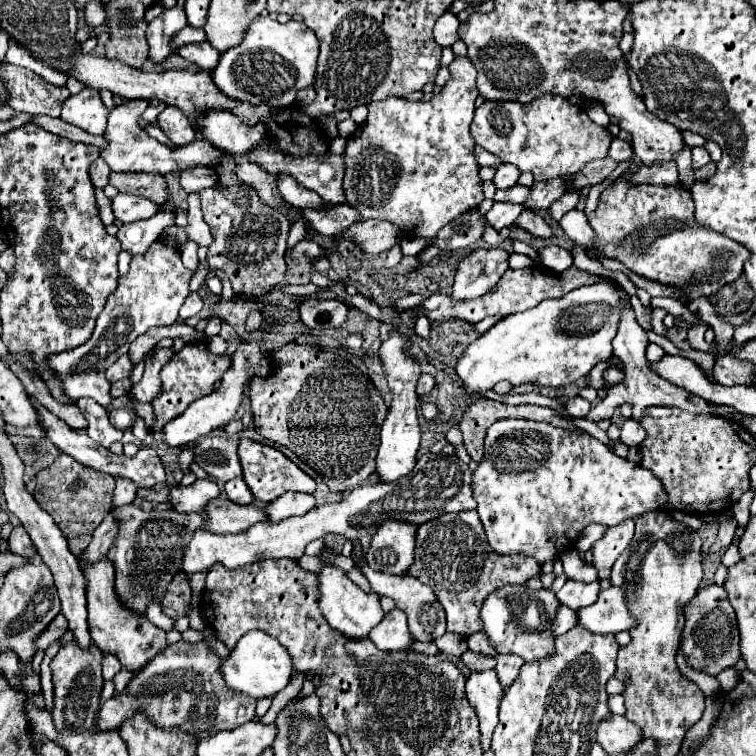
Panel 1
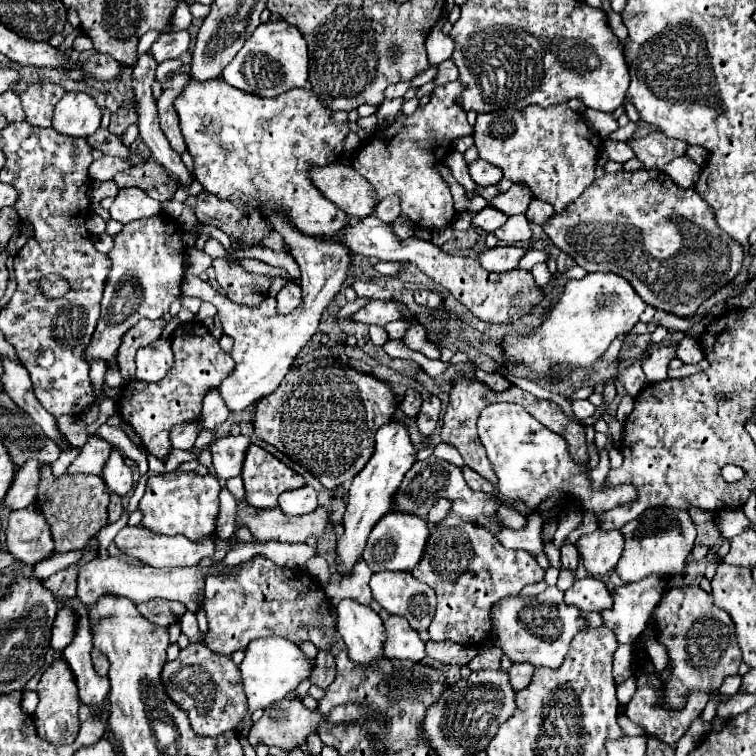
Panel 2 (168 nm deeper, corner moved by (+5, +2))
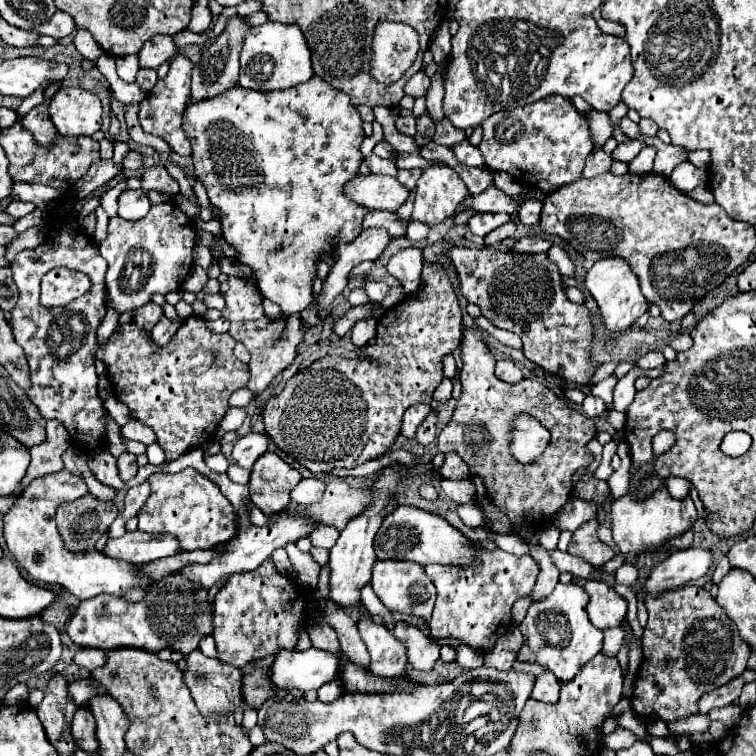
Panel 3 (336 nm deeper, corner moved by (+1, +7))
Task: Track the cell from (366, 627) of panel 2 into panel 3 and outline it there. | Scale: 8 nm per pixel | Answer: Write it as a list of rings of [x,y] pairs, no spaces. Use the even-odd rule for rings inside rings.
[[[364,619],[358,623],[358,631],[370,651],[370,669],[376,677],[398,679],[406,675],[406,647],[384,625]]]

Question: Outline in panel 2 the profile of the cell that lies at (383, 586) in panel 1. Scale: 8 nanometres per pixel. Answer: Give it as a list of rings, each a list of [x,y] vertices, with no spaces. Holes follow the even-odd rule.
[[[378,572],[370,580],[370,588],[374,600],[378,600],[380,606],[388,610],[388,614],[404,616],[416,632],[428,630],[436,612],[436,594],[428,584],[418,582],[410,572]]]

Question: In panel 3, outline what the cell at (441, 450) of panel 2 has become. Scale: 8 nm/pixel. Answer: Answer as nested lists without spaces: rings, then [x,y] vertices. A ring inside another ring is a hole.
[[[452,453],[446,455],[446,461],[438,469],[438,475],[444,477],[444,479],[468,479],[470,477],[468,475],[468,465],[460,457],[456,457]]]

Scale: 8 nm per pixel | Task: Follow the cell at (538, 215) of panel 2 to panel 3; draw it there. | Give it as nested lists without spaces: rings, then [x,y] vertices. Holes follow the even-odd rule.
[[[536,199],[526,201],[520,207],[520,211],[518,211],[520,223],[524,223],[524,225],[536,225],[538,217],[540,217],[540,209],[542,209],[542,201],[536,201]]]

